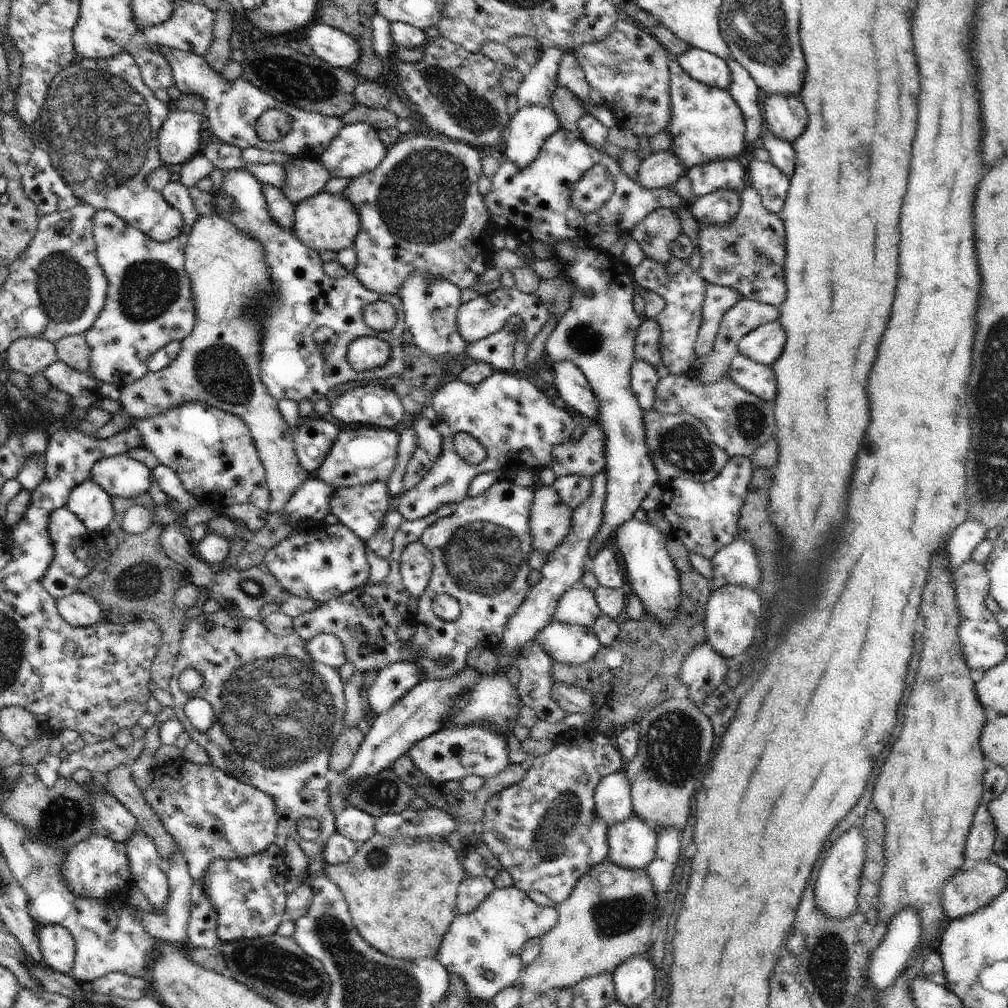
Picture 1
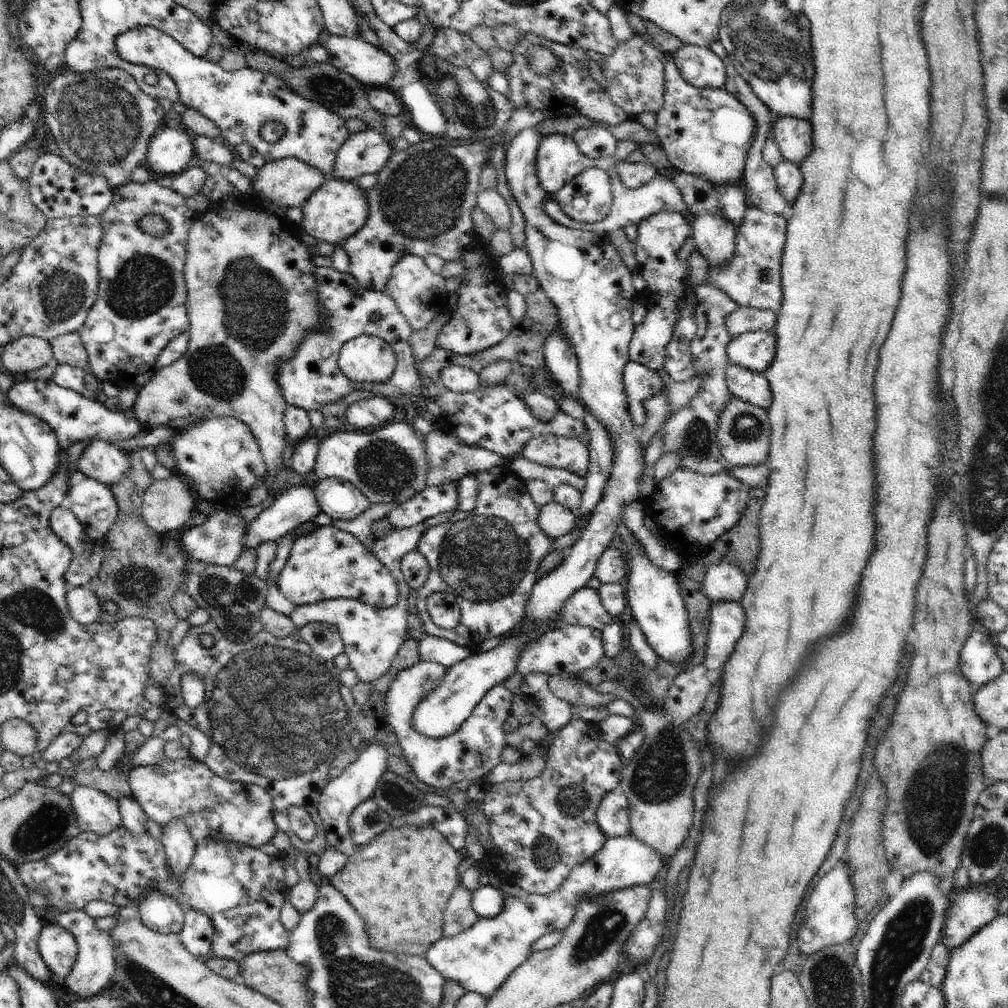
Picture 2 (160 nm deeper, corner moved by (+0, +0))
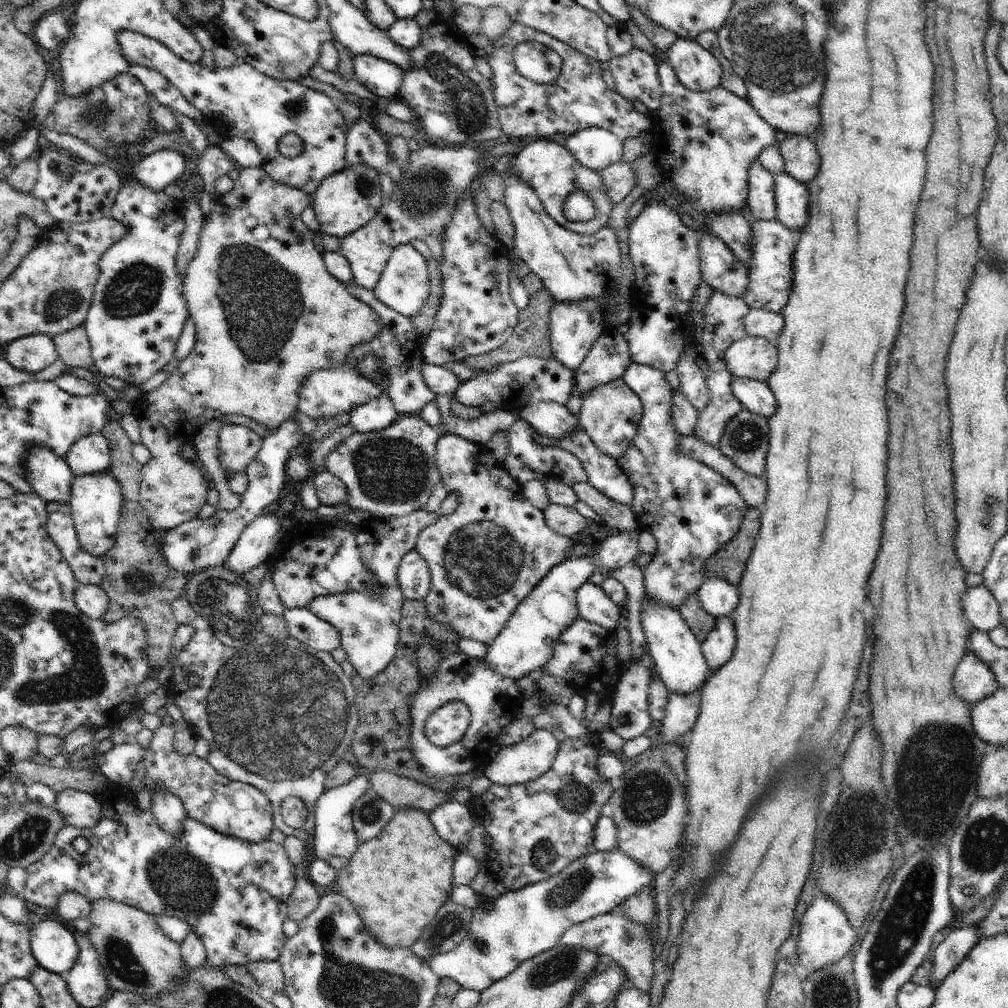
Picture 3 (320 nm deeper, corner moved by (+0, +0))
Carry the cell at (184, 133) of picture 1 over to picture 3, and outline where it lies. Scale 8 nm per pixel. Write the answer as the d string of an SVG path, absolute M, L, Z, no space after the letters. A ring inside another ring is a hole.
M165 149L143 157L128 178L134 178L142 187L158 192L180 180L184 170L184 156L177 151Z

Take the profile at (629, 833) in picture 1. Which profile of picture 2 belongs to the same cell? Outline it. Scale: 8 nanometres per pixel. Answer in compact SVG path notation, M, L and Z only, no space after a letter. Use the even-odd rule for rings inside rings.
M627 833L625 836L608 838L600 852L596 852L586 864L572 870L566 882L562 882L560 890L548 896L528 893L523 898L506 894L500 914L493 918L481 917L474 926L460 934L441 937L424 957L446 981L458 982L466 993L478 993L490 998L506 982L506 978L531 956L532 944L536 940L554 931L564 930L574 920L578 900L638 884L649 886L664 870L663 857L636 836Z

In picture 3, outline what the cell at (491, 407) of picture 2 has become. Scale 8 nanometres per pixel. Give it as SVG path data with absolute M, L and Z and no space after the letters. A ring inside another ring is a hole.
M586 431L575 432L558 443L542 437L538 432L536 432L536 438L542 446L558 446L576 456L584 466L589 483L596 490L615 501L627 505L632 502L634 491L628 482L628 477L617 466L616 460L600 452Z

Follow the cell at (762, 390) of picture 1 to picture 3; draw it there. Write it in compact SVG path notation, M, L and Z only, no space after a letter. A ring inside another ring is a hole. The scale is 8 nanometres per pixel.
M733 377L731 384L734 396L743 404L743 408L764 418L776 414L776 398L768 384L762 384L744 377Z

